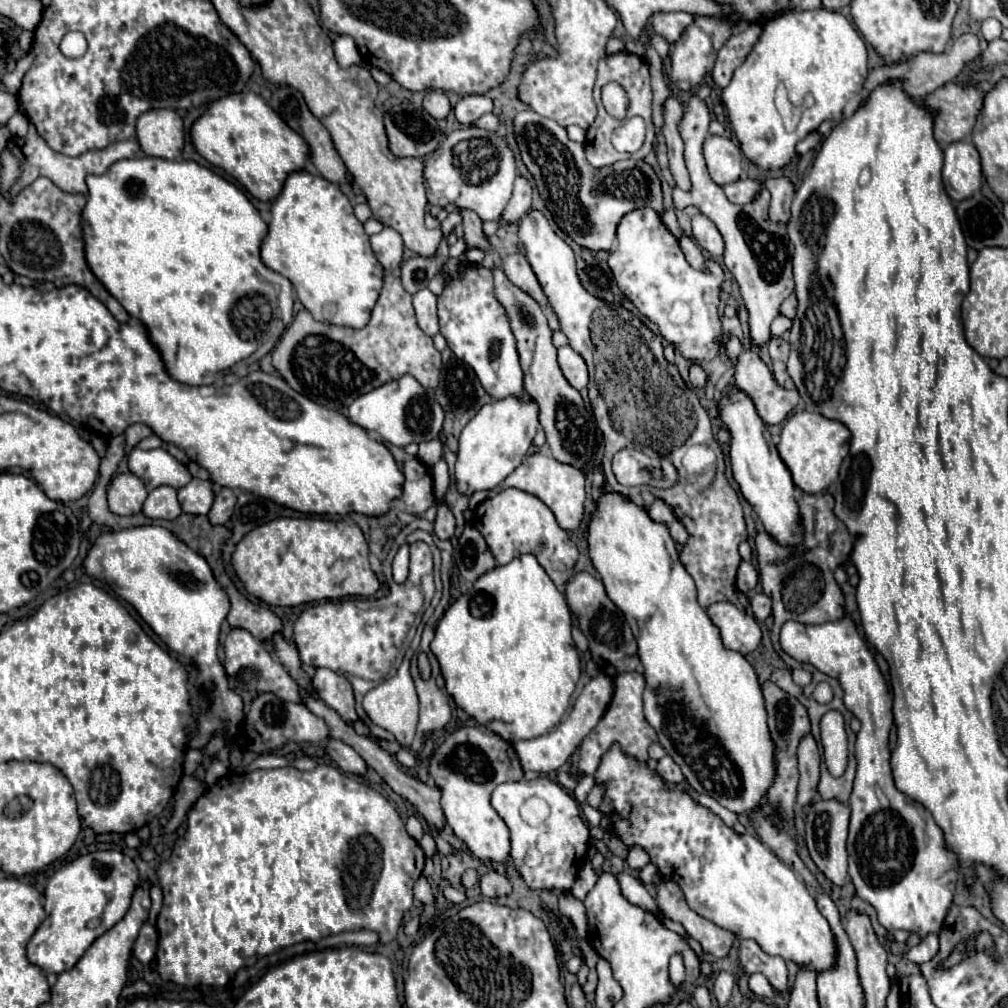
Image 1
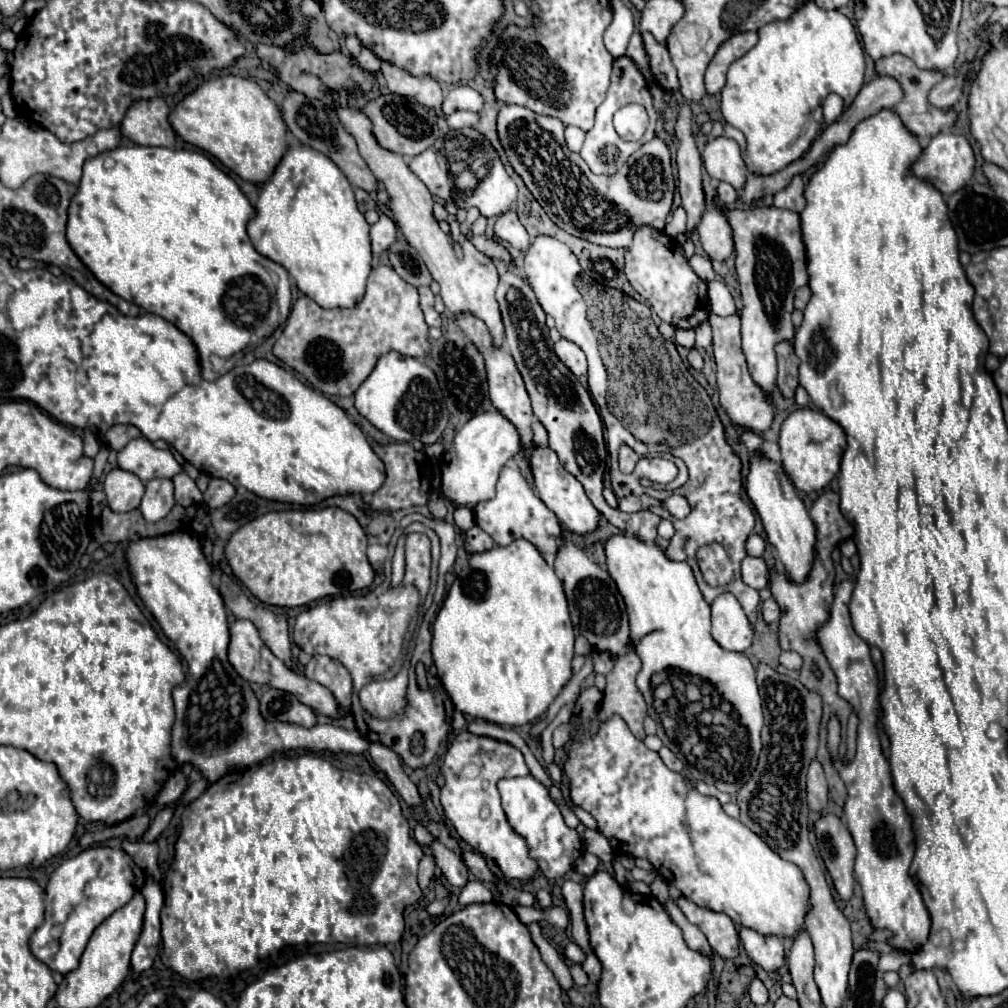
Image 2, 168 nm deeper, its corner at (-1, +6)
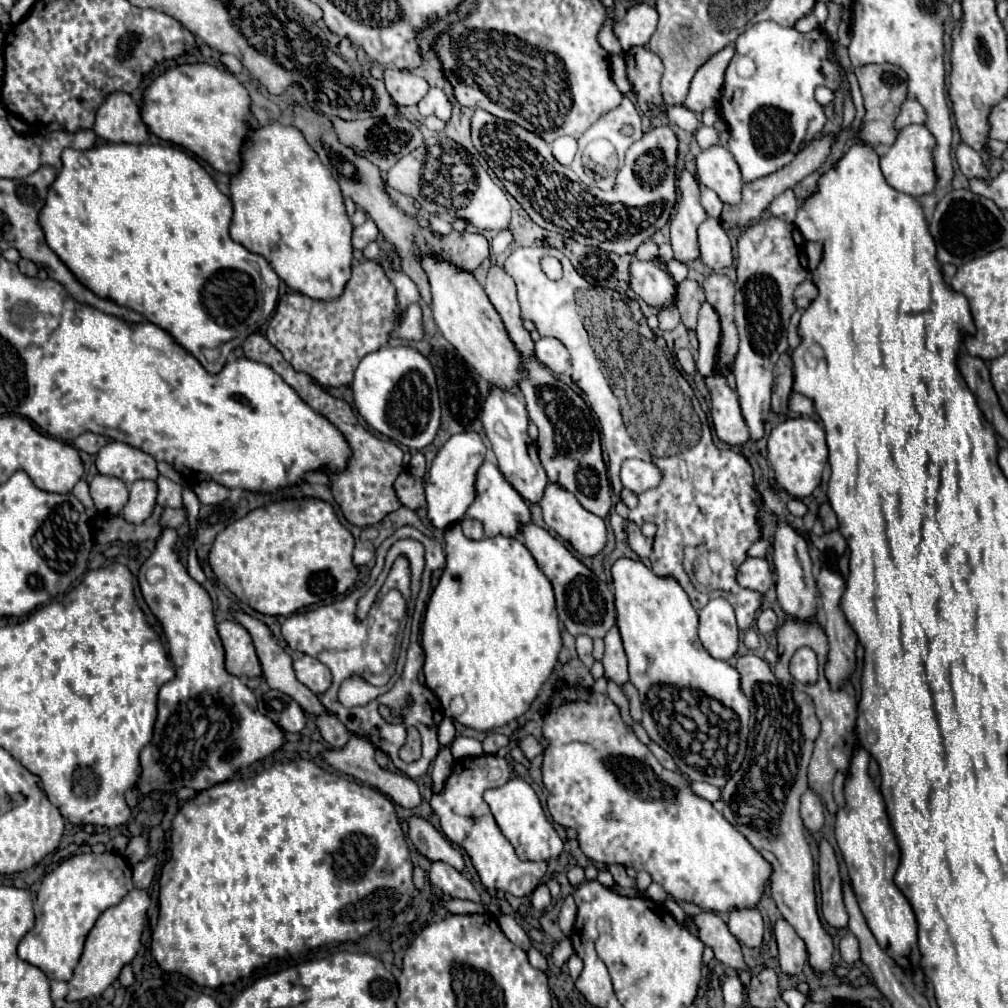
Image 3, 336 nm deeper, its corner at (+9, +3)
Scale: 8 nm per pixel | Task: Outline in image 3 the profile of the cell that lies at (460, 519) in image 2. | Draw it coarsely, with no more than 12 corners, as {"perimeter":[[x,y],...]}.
{"perimeter":[[446,529],[426,685],[476,731],[516,721],[562,649],[518,537]]}

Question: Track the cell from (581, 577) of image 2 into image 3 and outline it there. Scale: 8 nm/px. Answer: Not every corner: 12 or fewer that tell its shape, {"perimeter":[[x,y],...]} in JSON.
{"perimeter":[[520,527],[574,637],[602,639],[614,595],[558,539]]}

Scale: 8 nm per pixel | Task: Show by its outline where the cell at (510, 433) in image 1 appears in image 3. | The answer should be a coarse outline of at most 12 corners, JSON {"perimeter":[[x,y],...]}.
{"perimeter":[[452,435],[428,469],[426,515],[444,531],[476,497],[488,445]]}

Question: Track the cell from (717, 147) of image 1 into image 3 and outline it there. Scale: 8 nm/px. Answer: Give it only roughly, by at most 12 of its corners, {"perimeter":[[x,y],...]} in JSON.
{"perimeter":[[714,145],[696,157],[700,183],[722,203],[740,203],[744,181],[734,155]]}

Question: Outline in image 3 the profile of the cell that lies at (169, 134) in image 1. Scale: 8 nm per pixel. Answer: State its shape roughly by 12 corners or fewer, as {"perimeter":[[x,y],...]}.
{"perimeter":[[114,91],[94,131],[110,143],[148,139],[138,105]]}

